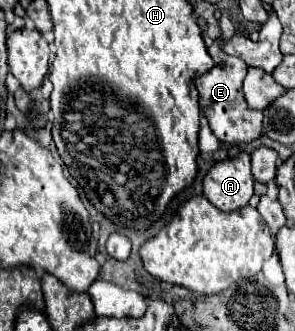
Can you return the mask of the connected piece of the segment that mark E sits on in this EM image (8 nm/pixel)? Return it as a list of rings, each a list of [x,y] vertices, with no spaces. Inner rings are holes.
[[[222,37],[214,39],[214,43],[208,47],[208,51],[214,59],[214,67],[208,73],[196,77],[194,83],[196,83],[198,95],[200,95],[200,107],[208,119],[214,135],[224,143],[248,143],[262,135],[262,111],[254,111],[246,105],[246,99],[242,95],[242,81],[244,81],[248,65],[244,61],[240,61],[238,57],[224,53],[222,51],[224,43],[226,43],[226,39],[222,39]]]

